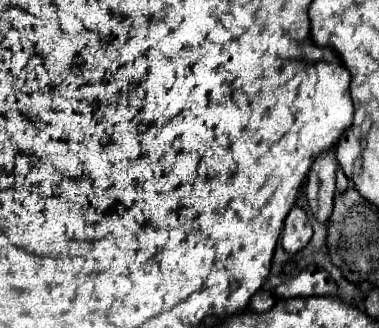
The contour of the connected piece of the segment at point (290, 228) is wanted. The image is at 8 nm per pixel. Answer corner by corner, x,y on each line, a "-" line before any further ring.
292,208
290,214
284,220
284,230
282,230
282,246
288,254
296,254
308,246
312,238
312,226
308,222
308,216
302,208

